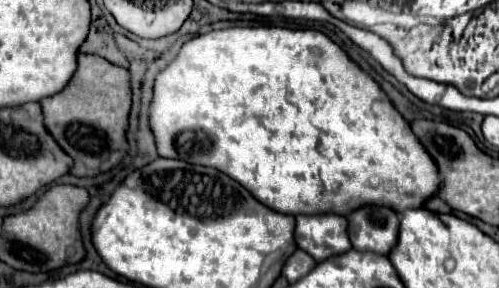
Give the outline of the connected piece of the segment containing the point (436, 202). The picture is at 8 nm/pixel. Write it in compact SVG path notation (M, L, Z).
M428 197L428 201L424 201L424 207L430 209L430 211L436 211L436 213L450 213L450 205L444 203L440 197Z

